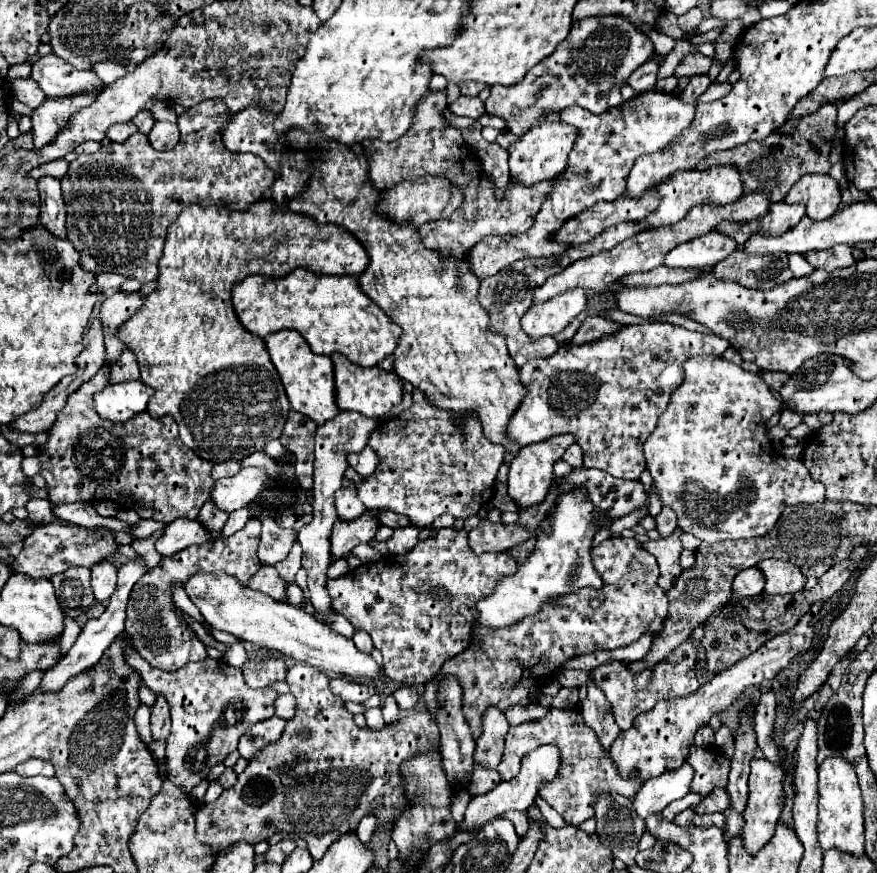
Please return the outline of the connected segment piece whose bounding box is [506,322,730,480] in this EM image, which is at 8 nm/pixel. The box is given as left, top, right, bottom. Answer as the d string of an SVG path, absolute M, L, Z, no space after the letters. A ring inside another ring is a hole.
M642 322L638 326L626 326L618 334L602 336L596 342L580 346L560 346L550 358L534 358L520 368L520 382L528 394L516 408L506 426L506 436L520 448L526 444L542 442L558 434L574 434L576 444L584 452L584 466L604 470L616 478L638 480L646 468L642 458L642 442L656 426L658 414L666 408L670 392L682 382L682 364L686 358L698 354L722 356L730 344L716 334L690 332L682 326L668 322Z

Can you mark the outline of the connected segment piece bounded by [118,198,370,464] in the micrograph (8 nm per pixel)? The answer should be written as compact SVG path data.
M262 198L240 212L216 204L188 204L166 232L164 254L158 262L156 290L148 294L144 306L118 328L118 338L138 358L140 380L156 390L148 402L148 412L154 418L170 414L180 430L184 430L184 444L200 458L212 460L214 464L240 460L252 452L260 452L264 442L282 434L290 402L264 340L244 330L234 314L230 300L234 282L252 274L286 276L300 266L332 276L358 276L368 264L370 258L362 242L346 228L336 224L318 224L312 216L296 214L286 206L278 206L272 198Z

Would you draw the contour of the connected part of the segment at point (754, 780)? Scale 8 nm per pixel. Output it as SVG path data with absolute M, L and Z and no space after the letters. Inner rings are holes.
M754 758L750 762L750 794L748 794L748 806L744 810L744 820L746 826L742 828L742 838L744 846L748 852L758 852L772 836L774 836L774 826L780 818L782 804L784 804L784 770L776 764L766 762L764 758Z

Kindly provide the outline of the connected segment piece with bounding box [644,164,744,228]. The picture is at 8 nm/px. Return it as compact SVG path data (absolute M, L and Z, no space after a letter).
M718 164L718 166L710 166L708 170L678 170L678 174L672 174L670 178L666 178L666 182L662 182L658 186L658 192L662 196L660 206L644 220L644 224L648 224L650 228L660 228L660 226L668 226L668 224L676 224L678 220L682 220L686 216L686 212L694 206L694 204L728 204L734 202L738 196L742 196L744 190L744 182L740 178L740 170L734 164Z

